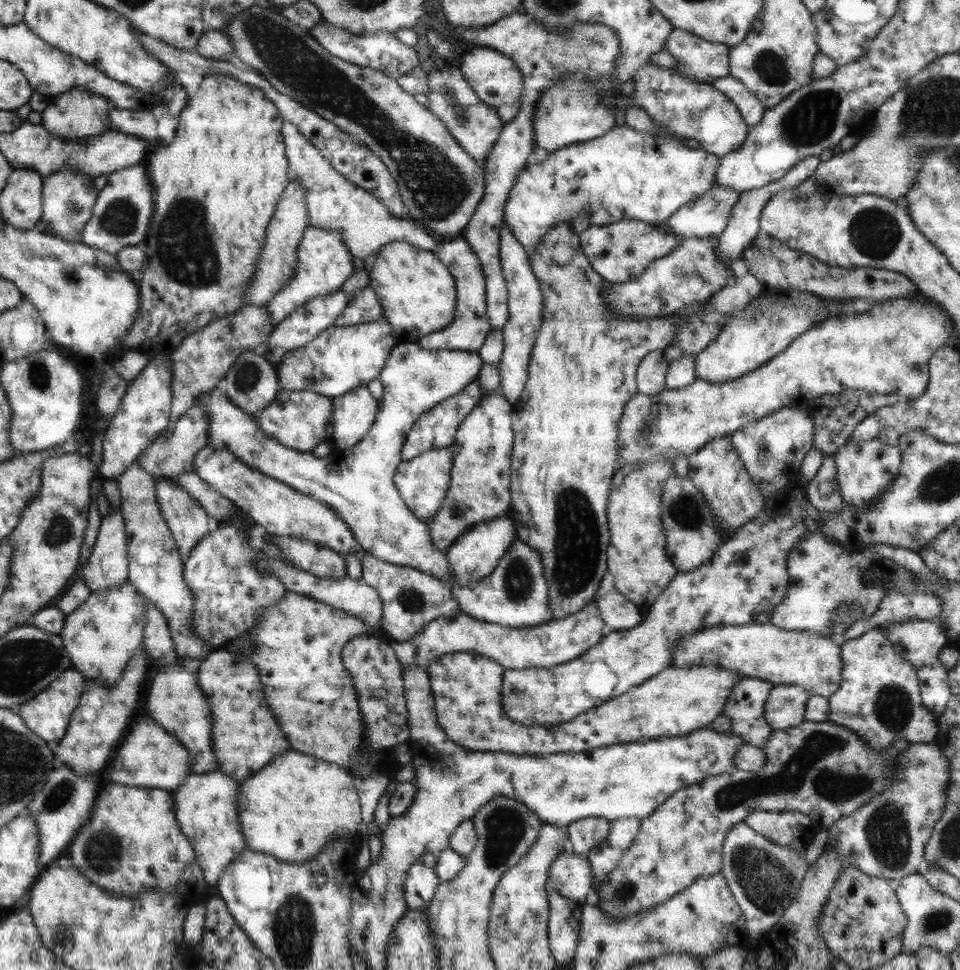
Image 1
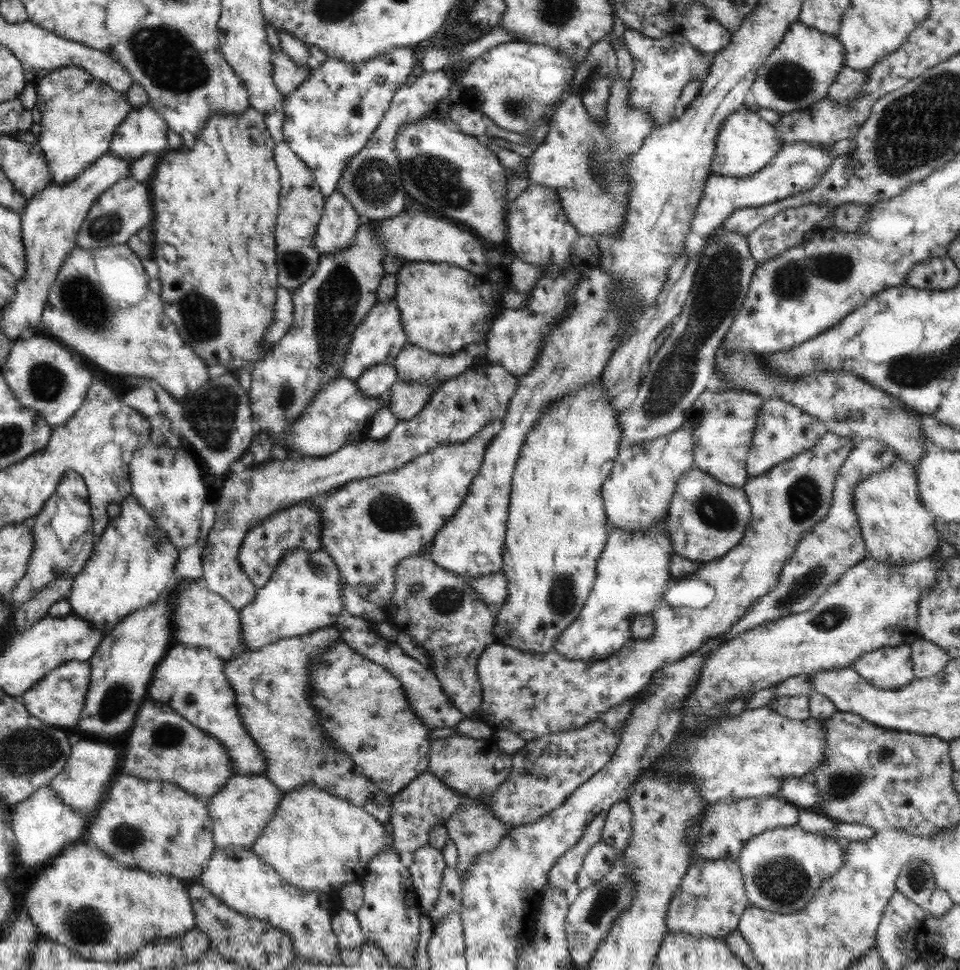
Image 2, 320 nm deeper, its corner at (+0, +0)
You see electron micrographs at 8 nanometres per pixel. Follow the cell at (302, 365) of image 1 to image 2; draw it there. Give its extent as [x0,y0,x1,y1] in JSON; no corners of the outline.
[339,302,405,381]

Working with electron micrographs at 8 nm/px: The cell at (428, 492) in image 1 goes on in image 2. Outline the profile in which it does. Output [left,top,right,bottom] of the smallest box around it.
[318,420,503,609]

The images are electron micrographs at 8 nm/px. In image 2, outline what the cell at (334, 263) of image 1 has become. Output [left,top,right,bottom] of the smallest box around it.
[313,191,361,254]

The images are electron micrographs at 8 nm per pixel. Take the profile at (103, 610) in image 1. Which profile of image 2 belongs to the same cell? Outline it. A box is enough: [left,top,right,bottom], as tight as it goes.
[65,494,179,636]

